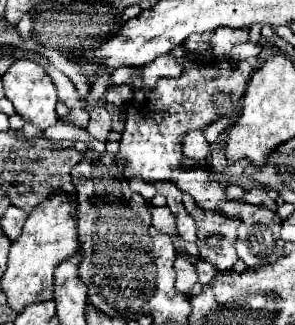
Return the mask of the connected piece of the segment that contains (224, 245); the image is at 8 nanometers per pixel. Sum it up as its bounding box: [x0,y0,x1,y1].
[182,195,242,271]

